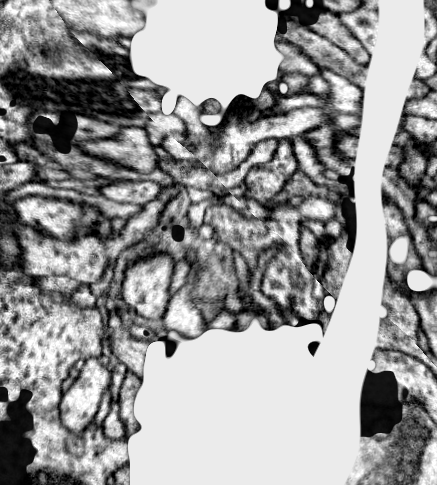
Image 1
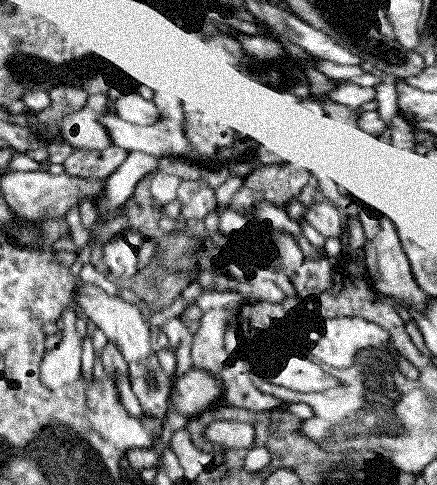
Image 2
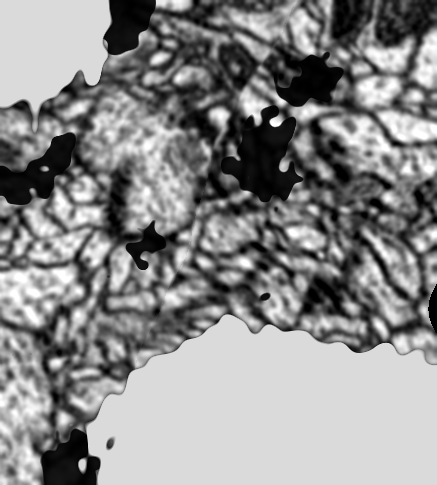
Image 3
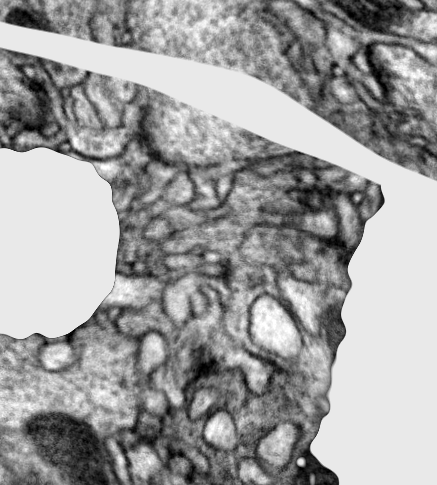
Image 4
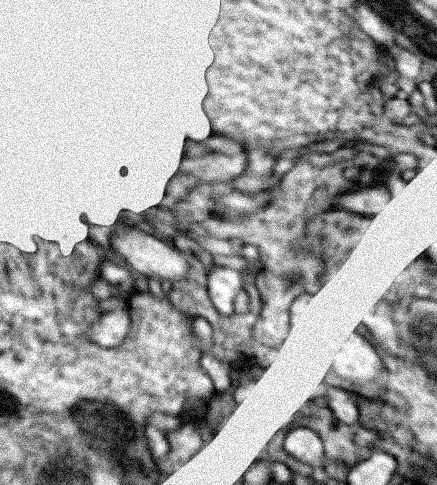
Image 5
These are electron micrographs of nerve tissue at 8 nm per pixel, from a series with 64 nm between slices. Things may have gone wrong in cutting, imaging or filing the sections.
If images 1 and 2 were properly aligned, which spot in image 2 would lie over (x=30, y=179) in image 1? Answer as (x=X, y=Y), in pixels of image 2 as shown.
(x=18, y=159)

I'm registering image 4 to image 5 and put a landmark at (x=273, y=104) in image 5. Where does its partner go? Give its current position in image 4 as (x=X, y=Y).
(x=199, y=131)

